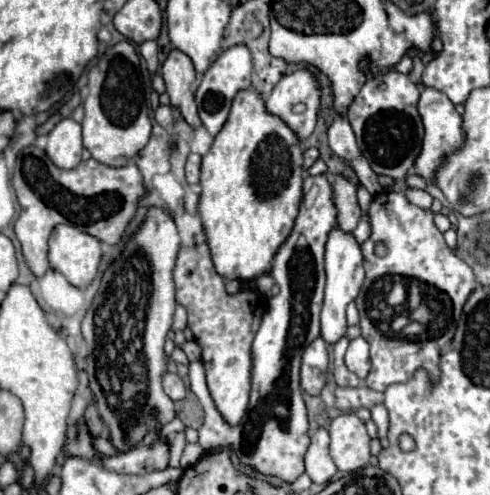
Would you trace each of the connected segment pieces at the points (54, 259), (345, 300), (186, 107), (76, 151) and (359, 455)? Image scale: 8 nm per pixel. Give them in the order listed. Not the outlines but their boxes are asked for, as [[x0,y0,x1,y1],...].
[[48,225,102,287],[320,227,364,345],[162,49,202,129],[46,119,82,169],[330,413,370,473]]

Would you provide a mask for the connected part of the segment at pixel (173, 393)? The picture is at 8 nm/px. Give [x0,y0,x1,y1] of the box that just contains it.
[164,373,186,401]

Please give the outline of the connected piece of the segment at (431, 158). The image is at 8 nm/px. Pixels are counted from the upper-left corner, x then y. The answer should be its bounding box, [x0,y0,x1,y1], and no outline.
[416,87,462,179]

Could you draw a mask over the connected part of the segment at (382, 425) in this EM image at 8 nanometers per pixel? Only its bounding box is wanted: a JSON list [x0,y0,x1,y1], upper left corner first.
[372,405,388,437]

